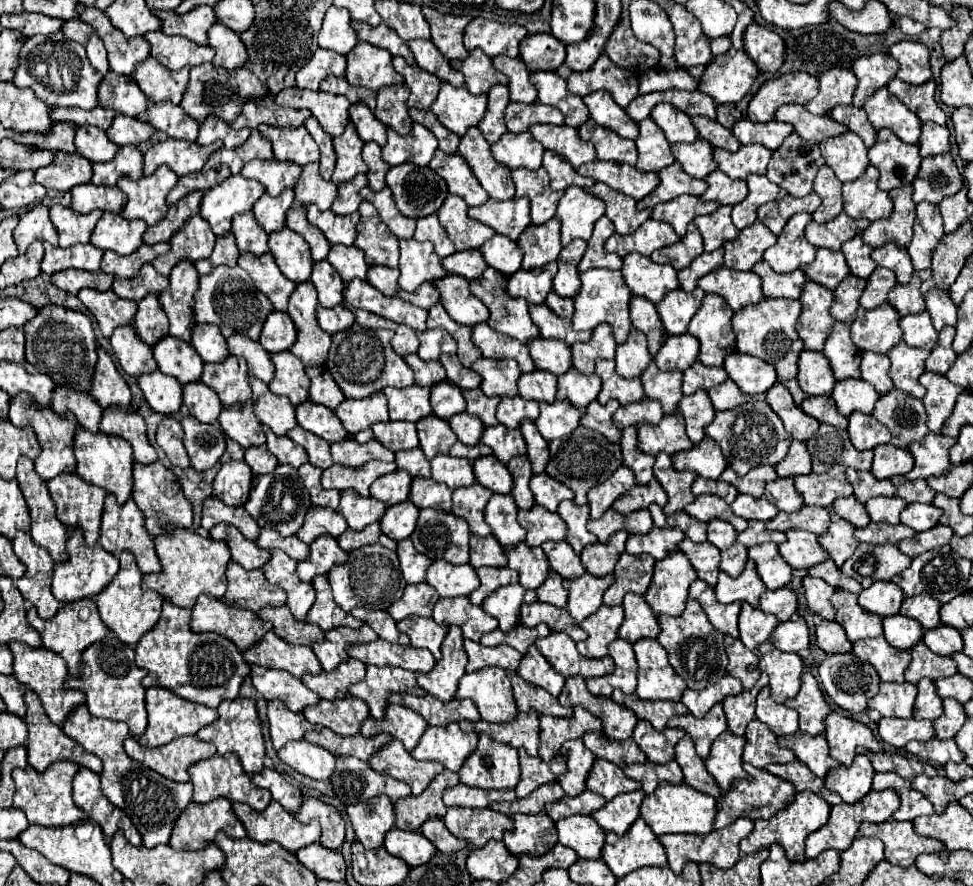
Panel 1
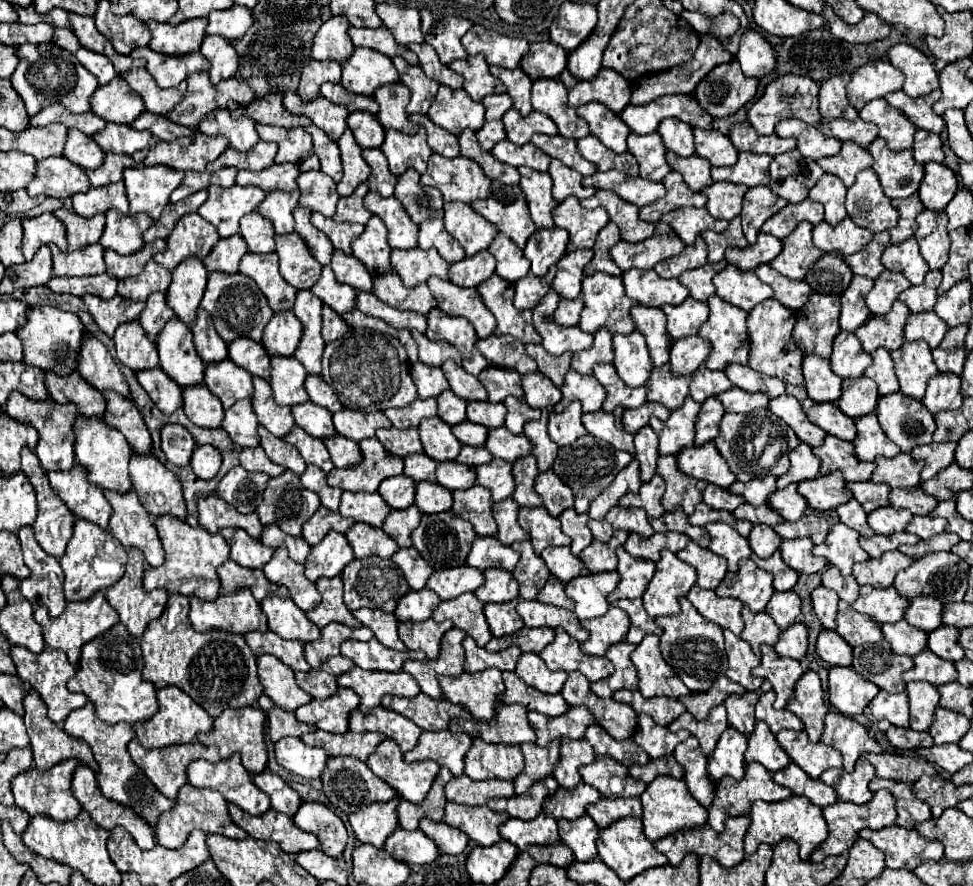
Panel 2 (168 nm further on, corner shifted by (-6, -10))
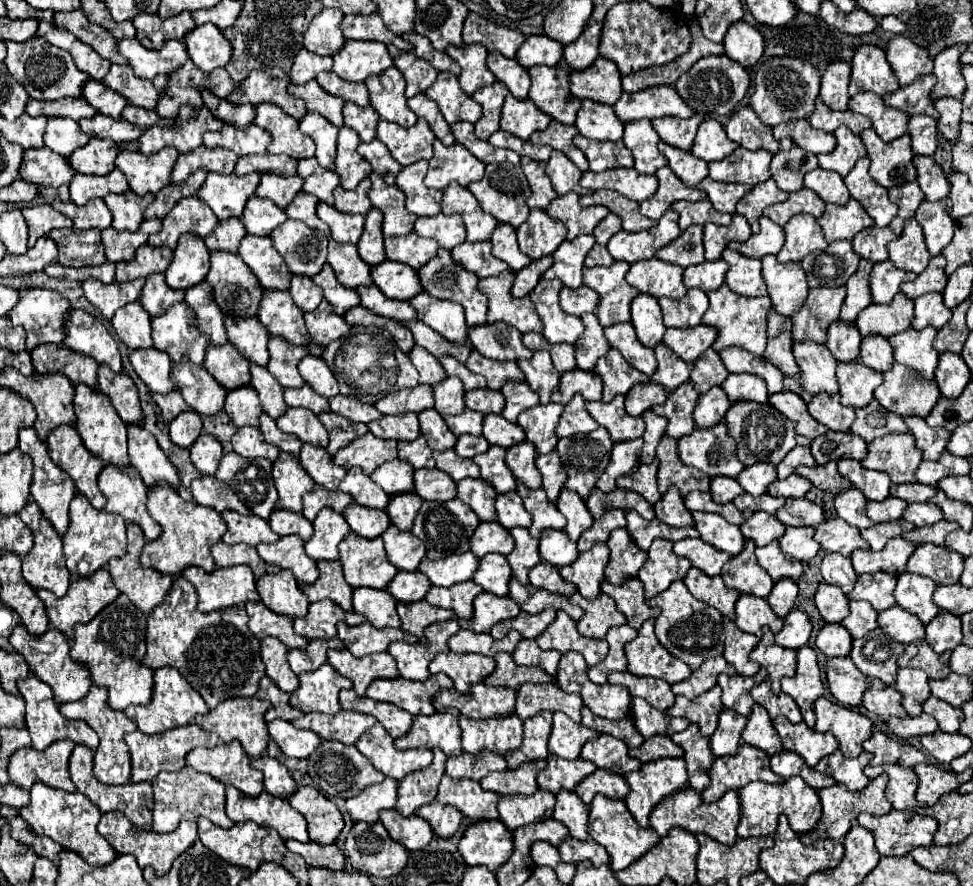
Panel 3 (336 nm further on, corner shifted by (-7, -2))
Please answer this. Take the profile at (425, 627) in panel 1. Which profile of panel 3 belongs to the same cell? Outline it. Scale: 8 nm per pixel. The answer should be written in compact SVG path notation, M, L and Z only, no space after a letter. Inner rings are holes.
M425 599L413 601L413 603L397 603L397 613L401 619L401 629L417 635L421 643L425 643L423 629L427 625L437 623L437 621L455 619L455 611L443 609L443 607L433 607Z

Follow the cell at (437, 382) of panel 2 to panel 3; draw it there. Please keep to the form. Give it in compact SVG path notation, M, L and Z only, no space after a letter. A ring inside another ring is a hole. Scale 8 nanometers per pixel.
M417 345L411 349L409 359L415 365L415 369L419 371L419 383L435 385L435 383L441 383L447 377L441 363L429 351L425 351L425 349L417 347Z

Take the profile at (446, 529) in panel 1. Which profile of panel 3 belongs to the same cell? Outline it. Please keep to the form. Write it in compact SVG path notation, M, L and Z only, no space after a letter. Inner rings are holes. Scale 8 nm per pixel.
M459 499L445 501L445 503L441 503L441 501L423 501L423 507L417 513L415 525L413 525L411 531L413 531L413 535L417 535L425 543L427 557L429 559L439 559L439 557L469 551L471 535L473 535L477 525L479 525L479 517L475 515L475 511Z

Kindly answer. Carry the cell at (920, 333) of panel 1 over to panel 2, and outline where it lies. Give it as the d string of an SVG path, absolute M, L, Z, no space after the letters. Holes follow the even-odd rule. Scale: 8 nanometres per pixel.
M926 311L922 315L908 317L904 335L908 341L926 341L930 349L934 349L940 345L946 331L948 331L946 323L934 311Z

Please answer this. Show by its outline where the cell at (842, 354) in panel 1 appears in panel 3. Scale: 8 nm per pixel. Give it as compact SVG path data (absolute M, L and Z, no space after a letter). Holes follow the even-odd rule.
M843 319L831 323L827 347L837 361L857 361L859 345L861 345L861 333L855 323Z

